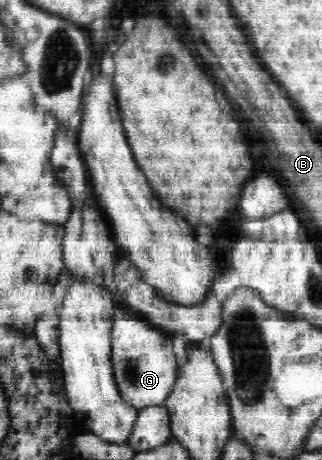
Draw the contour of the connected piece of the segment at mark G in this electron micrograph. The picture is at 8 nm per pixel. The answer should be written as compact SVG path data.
M121 306L115 308L114 312L111 348L115 382L118 383L122 397L139 410L146 406L164 406L175 384L178 369L171 334L163 336L151 324L139 320L133 308Z

